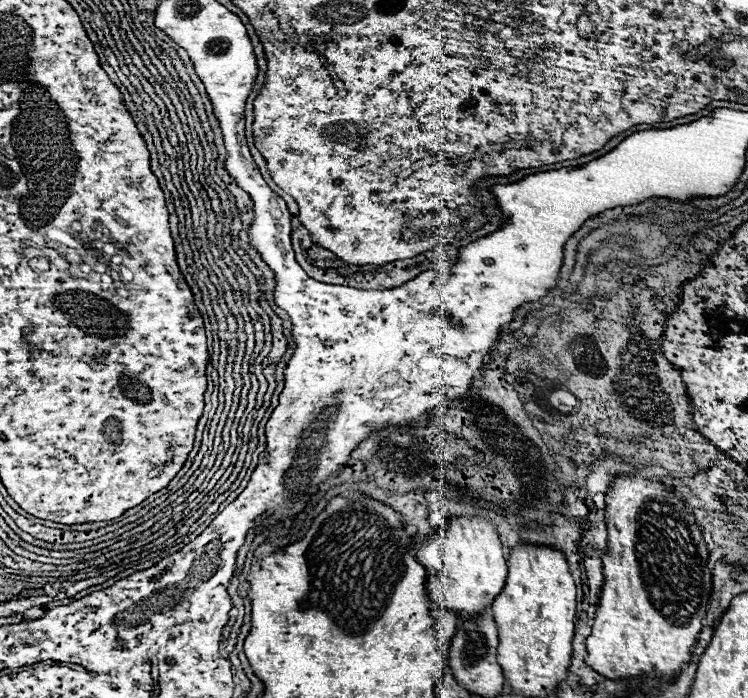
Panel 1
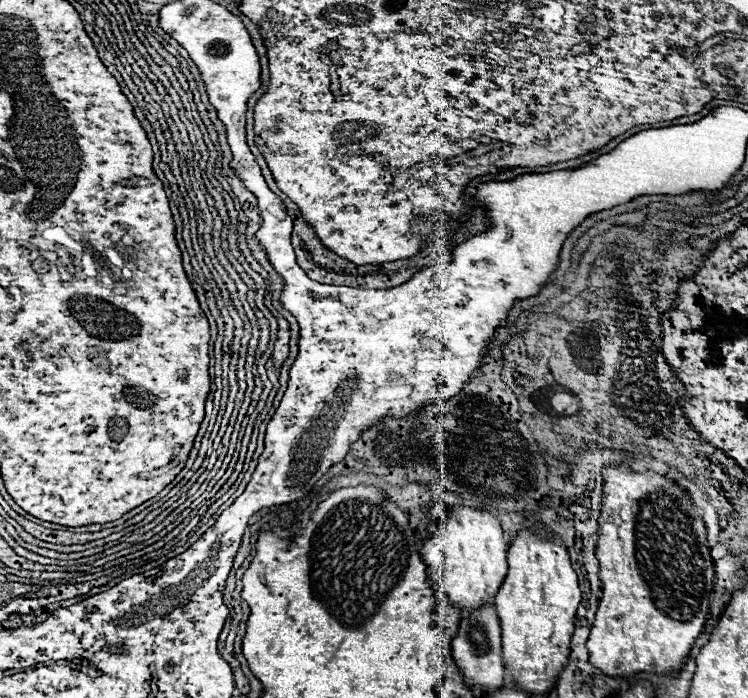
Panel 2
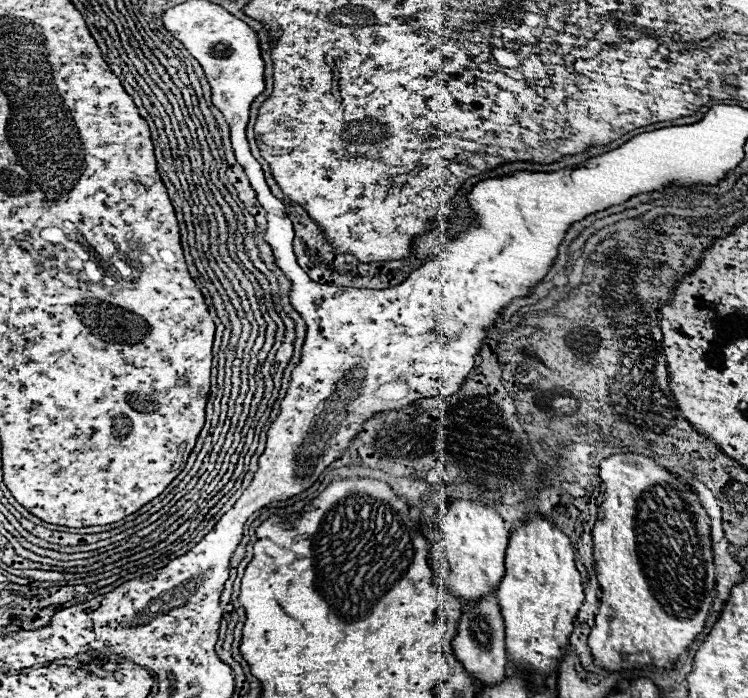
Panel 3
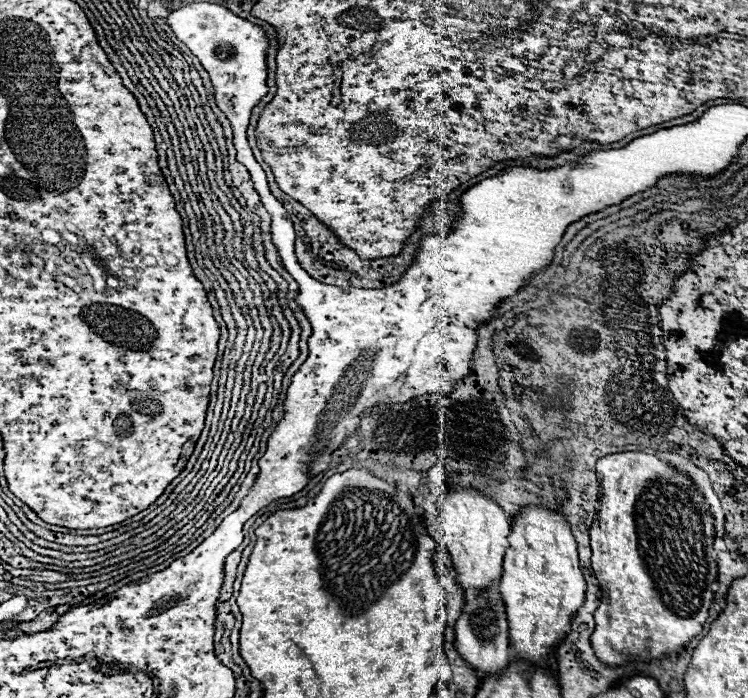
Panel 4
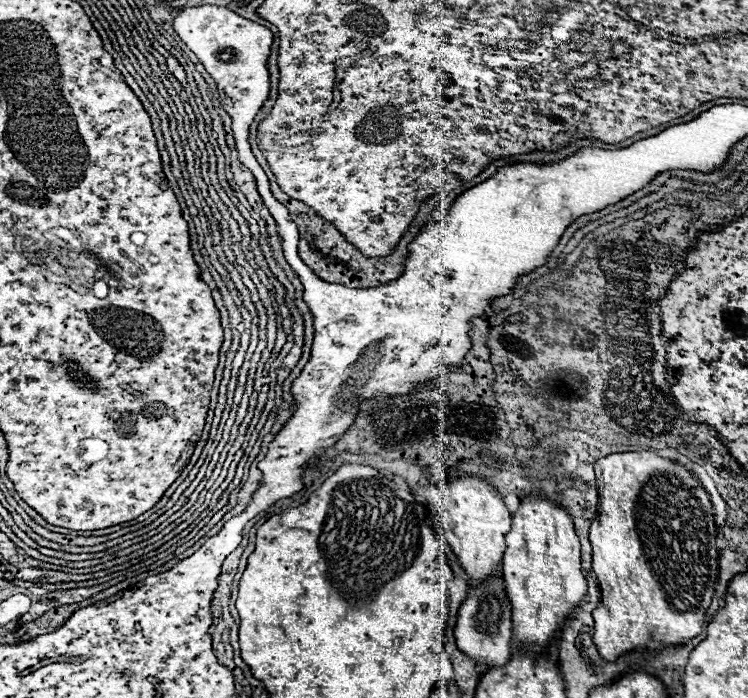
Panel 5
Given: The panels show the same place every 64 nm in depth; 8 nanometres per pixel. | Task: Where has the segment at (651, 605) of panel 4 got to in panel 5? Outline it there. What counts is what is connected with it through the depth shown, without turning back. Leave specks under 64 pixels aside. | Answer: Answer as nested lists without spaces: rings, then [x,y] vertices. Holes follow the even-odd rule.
[[[618,452],[604,456],[596,460],[596,478],[598,478],[598,512],[590,526],[590,542],[592,542],[592,570],[598,576],[598,586],[602,592],[600,606],[594,610],[594,644],[598,646],[598,652],[608,662],[614,662],[618,656],[630,652],[630,650],[642,650],[652,648],[658,650],[668,644],[680,644],[680,640],[690,640],[702,632],[706,610],[714,596],[714,584],[718,580],[718,550],[716,550],[716,524],[712,514],[712,502],[708,498],[708,492],[702,488],[698,478],[692,476],[682,464],[660,458],[652,452]]]

